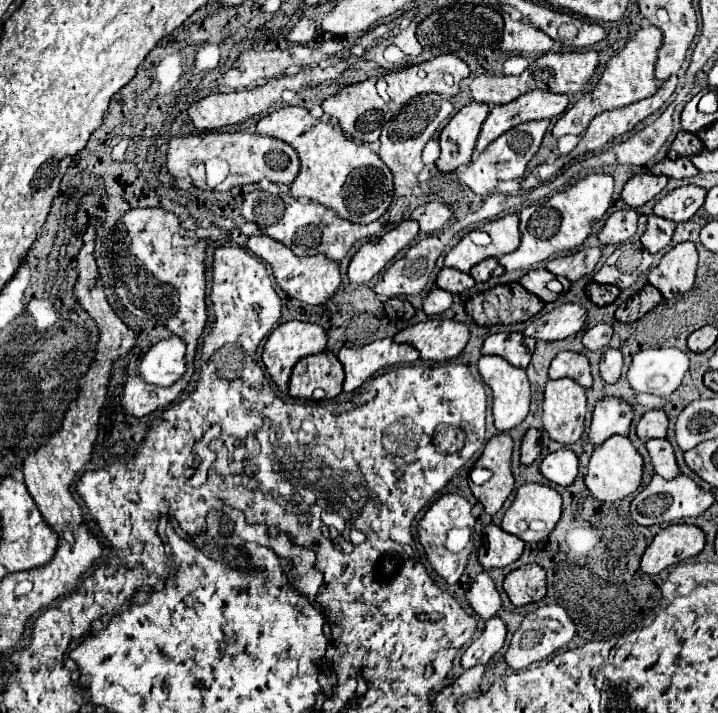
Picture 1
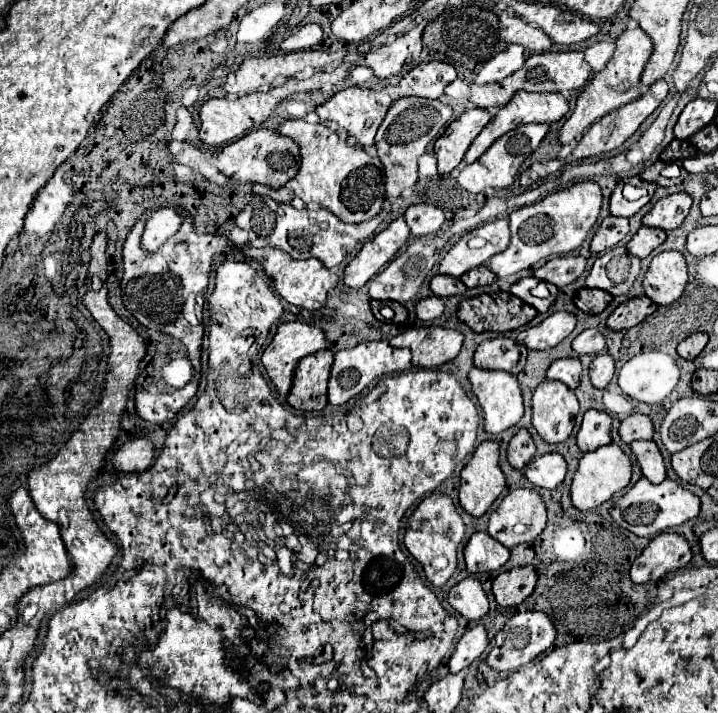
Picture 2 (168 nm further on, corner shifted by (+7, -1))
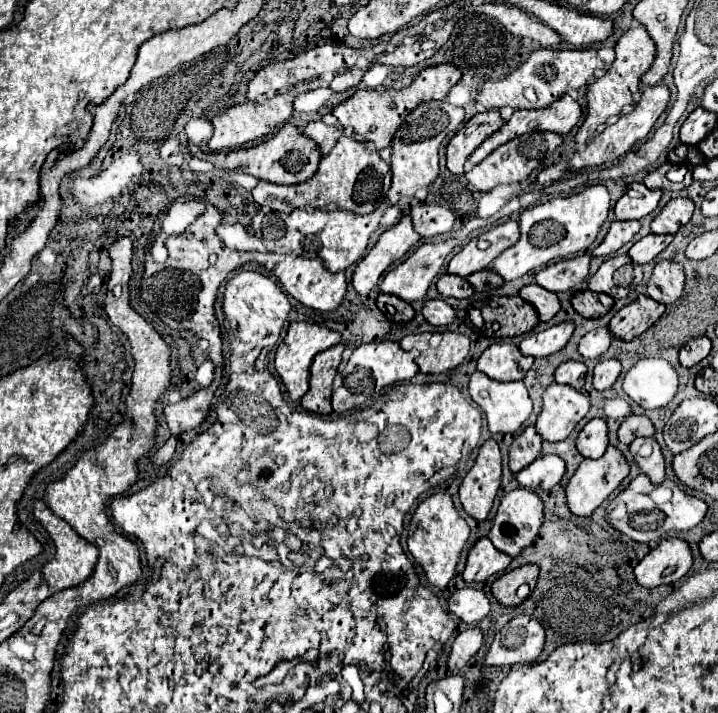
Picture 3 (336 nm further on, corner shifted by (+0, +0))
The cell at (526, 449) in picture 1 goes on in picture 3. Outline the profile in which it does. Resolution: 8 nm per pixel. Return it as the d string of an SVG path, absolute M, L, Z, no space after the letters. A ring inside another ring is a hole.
M528 426L510 446L510 470L516 474L534 462L540 456L540 444L542 436L534 426Z

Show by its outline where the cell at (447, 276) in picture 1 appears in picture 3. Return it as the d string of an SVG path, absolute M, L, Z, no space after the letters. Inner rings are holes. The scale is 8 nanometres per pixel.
M442 274L436 282L438 292L442 296L452 296L452 298L470 298L474 294L474 288L468 284L466 278L454 276L454 274Z

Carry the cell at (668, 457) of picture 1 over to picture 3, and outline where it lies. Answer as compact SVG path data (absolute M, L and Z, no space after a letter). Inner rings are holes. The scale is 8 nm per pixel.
M636 438L630 444L630 452L640 470L652 480L652 484L662 484L666 480L664 456L656 438Z

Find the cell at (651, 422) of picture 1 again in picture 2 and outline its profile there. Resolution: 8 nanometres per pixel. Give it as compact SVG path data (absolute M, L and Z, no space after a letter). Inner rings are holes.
M633 413L627 419L623 419L619 427L619 437L625 443L633 443L637 439L653 439L653 423L647 415Z

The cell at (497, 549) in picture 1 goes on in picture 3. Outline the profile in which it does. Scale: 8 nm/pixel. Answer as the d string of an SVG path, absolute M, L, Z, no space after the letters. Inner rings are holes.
M480 538L468 554L468 562L466 562L466 570L464 570L462 578L466 582L482 582L498 572L504 572L510 562L512 562L512 558L508 554L500 552L490 542L490 538Z

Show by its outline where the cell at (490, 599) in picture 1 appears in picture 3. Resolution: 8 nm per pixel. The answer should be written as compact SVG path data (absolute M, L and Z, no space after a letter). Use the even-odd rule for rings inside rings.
M466 586L466 588L456 590L456 592L450 596L448 608L450 608L450 612L456 614L462 622L474 626L474 624L478 624L478 622L490 612L490 600L488 600L486 592Z

